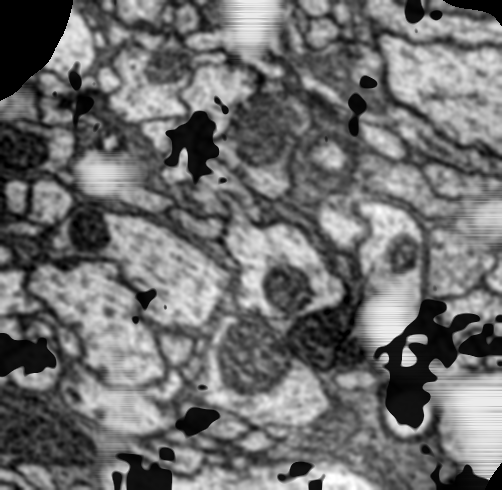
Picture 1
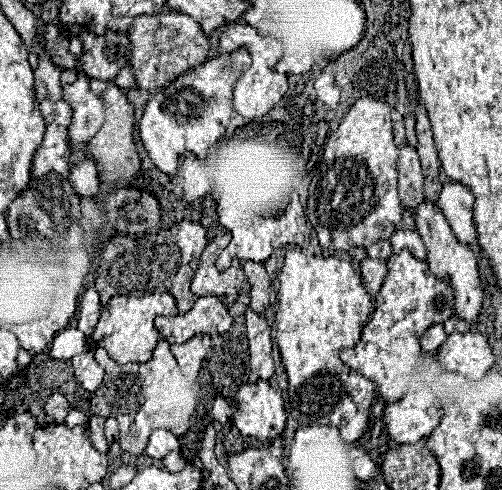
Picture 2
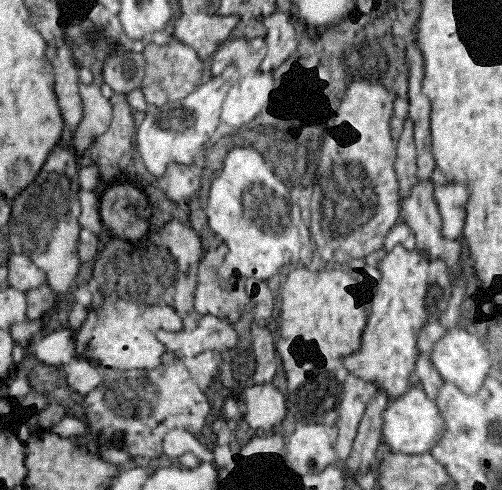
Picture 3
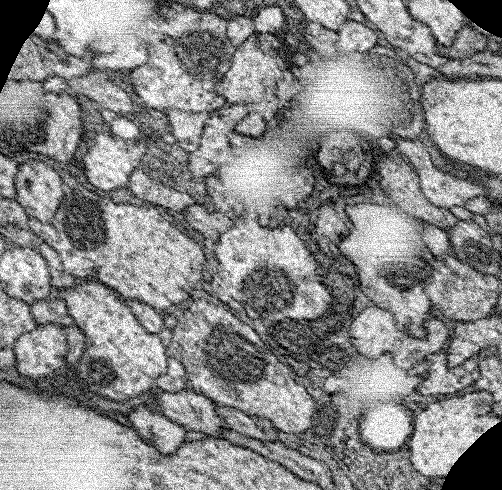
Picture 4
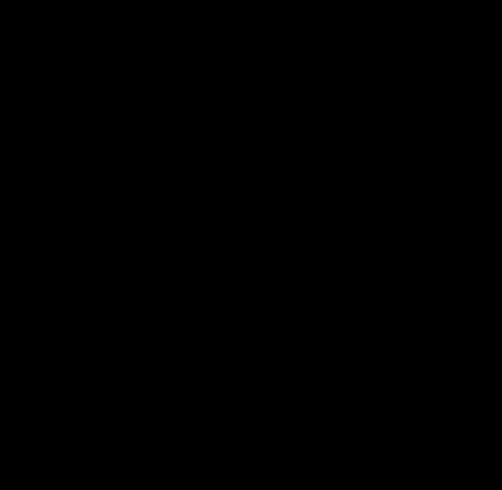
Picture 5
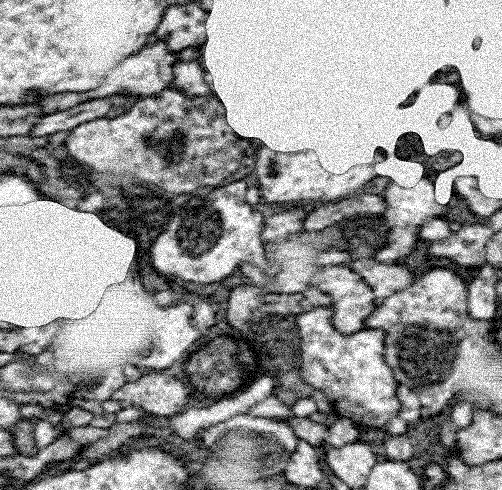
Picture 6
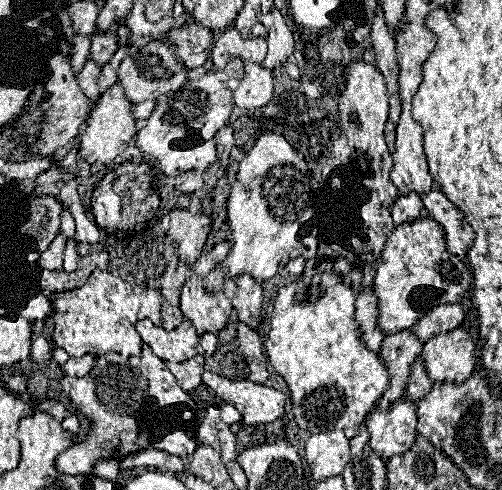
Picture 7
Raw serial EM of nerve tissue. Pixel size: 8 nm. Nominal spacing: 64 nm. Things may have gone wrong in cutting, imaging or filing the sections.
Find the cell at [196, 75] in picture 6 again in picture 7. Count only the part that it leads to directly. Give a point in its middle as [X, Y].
[405, 209]

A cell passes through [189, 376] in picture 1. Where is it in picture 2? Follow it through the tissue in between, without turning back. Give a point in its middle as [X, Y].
[382, 249]

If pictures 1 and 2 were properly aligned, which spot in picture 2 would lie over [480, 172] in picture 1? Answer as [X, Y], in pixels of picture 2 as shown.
[60, 96]

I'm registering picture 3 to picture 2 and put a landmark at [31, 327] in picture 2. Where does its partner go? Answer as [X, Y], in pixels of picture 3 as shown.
[21, 325]

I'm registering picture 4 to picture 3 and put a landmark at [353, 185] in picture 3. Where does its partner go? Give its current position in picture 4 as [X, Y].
[242, 368]

